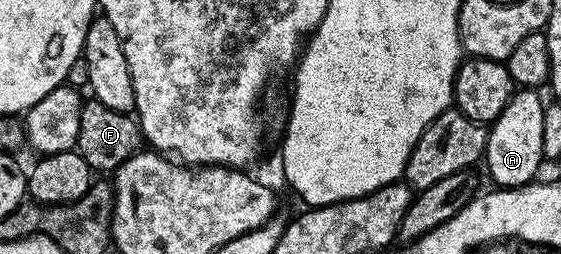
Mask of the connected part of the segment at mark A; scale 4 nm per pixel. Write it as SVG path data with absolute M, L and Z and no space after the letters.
M520 89L513 94L511 101L502 109L500 116L488 127L488 144L484 150L483 162L488 163L488 175L495 186L500 189L509 187L526 187L537 178L540 162L545 162L542 145L542 123L545 111L545 100L540 100L541 92L536 89Z

